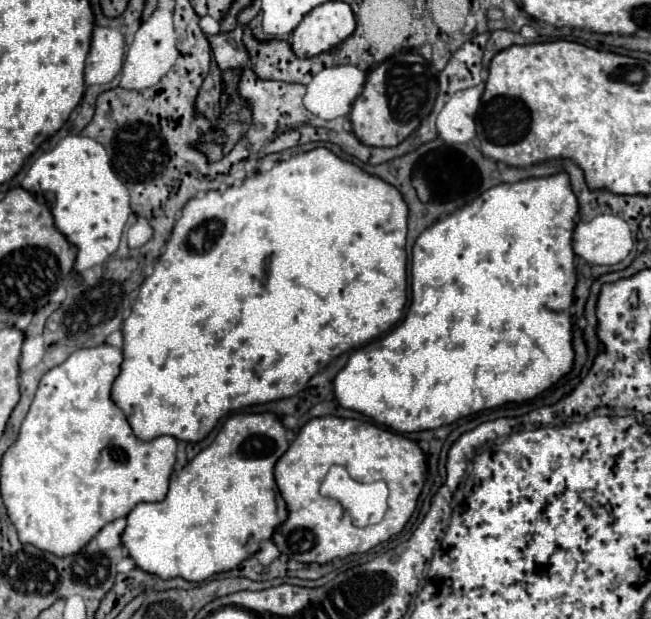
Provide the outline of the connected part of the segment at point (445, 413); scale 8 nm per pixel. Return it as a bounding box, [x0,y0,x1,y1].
[333,172,579,432]

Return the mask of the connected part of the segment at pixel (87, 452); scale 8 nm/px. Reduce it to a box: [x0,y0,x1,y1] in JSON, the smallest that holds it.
[1,344,177,556]

